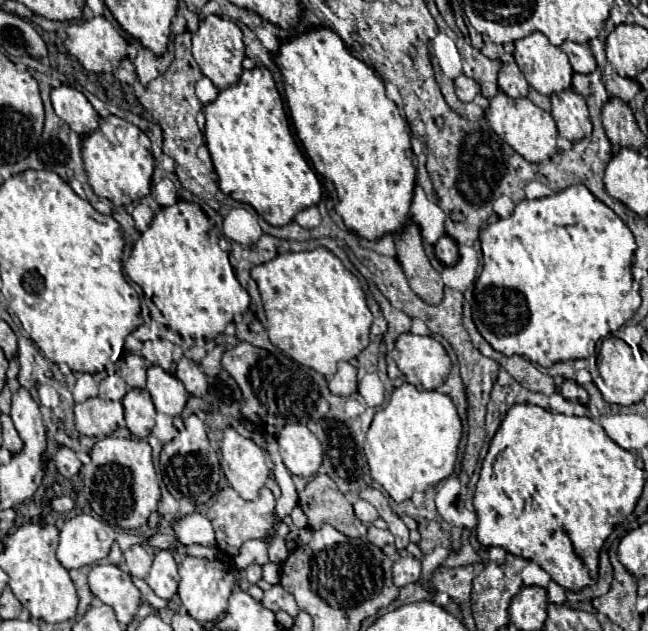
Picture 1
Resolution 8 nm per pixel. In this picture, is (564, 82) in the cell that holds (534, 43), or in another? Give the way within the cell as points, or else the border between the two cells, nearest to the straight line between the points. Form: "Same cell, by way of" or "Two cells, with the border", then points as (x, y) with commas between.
Same cell, by way of (562, 83)

